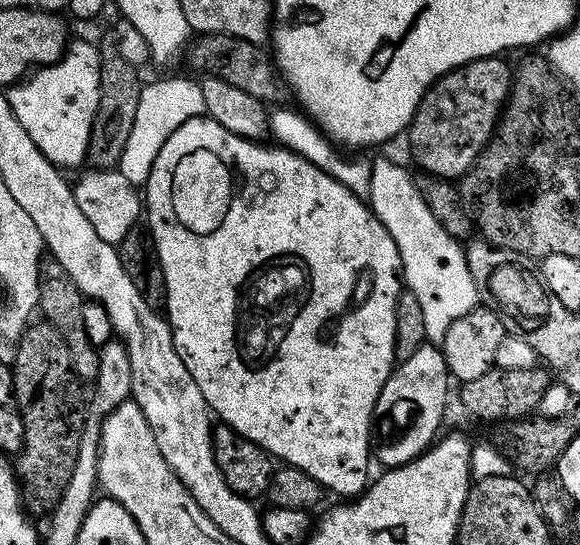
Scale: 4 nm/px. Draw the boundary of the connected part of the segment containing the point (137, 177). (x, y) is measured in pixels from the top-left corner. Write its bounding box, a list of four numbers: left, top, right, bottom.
[117,78,205,186]

